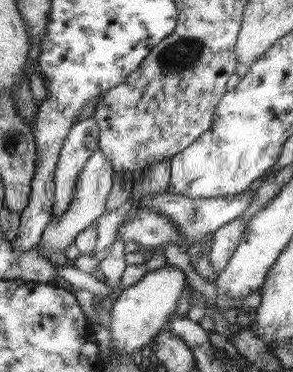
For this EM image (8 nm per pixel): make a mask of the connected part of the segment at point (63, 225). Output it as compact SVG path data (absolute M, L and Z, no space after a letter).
M96 148L80 172L68 209L61 216L53 217L51 223L45 227L39 246L36 247L39 258L49 260L53 253L65 252L69 246L74 244L77 234L81 234L85 228L95 224L96 219L107 211L107 197L112 189L115 174L115 169L103 156L102 150Z

